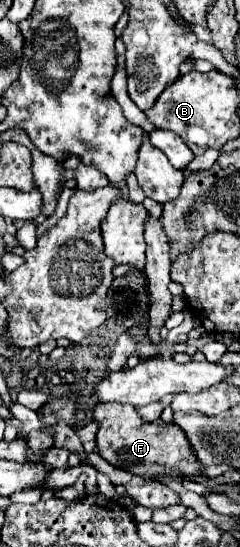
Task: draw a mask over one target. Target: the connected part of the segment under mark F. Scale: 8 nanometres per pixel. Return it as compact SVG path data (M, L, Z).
M99 403L95 405L93 415L99 421L97 451L111 465L149 479L157 475L171 475L173 479L201 475L201 463L197 461L197 457L193 457L193 447L189 445L185 433L177 429L177 425L165 423L161 419L141 421L141 415L133 405L119 403Z

